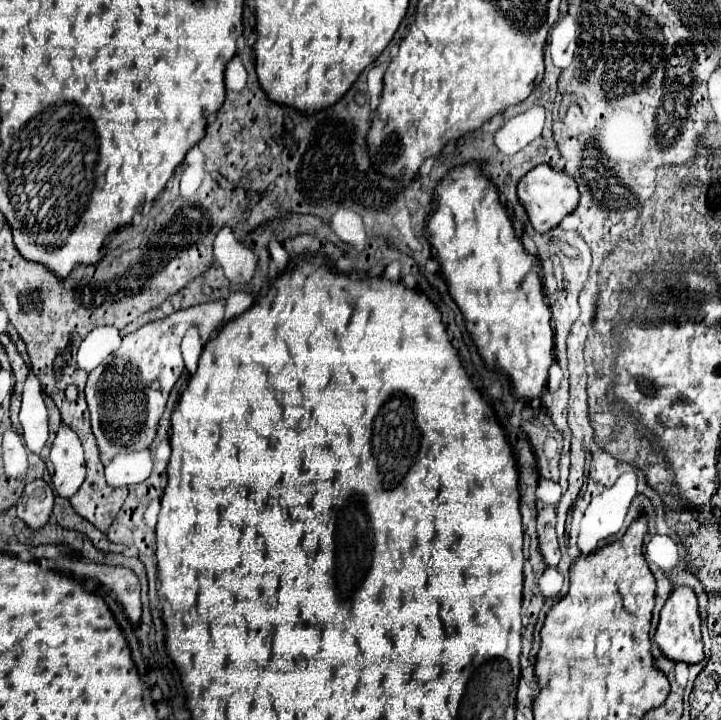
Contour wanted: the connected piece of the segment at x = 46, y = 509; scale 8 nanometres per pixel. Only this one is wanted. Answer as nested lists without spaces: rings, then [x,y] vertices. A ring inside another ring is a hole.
[[[42,479],[28,483],[24,489],[24,495],[20,495],[20,499],[16,503],[18,517],[30,529],[44,527],[50,521],[52,507],[54,507],[54,491]]]

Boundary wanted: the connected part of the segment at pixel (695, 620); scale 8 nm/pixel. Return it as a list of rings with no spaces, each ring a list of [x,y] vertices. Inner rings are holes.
[[[678,587],[668,597],[666,605],[660,611],[660,623],[656,627],[654,641],[660,647],[660,651],[664,653],[664,657],[674,661],[674,663],[682,661],[686,665],[694,665],[694,663],[700,663],[704,659],[702,635],[700,635],[698,599],[696,599],[696,595],[694,595],[694,591],[690,587]]]

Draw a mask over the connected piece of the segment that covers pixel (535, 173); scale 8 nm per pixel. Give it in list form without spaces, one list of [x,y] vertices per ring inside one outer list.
[[[538,165],[528,171],[518,183],[518,201],[522,203],[532,227],[538,233],[546,233],[554,229],[566,215],[570,215],[578,205],[580,193],[576,189],[576,181],[564,171],[556,171],[550,165]]]

